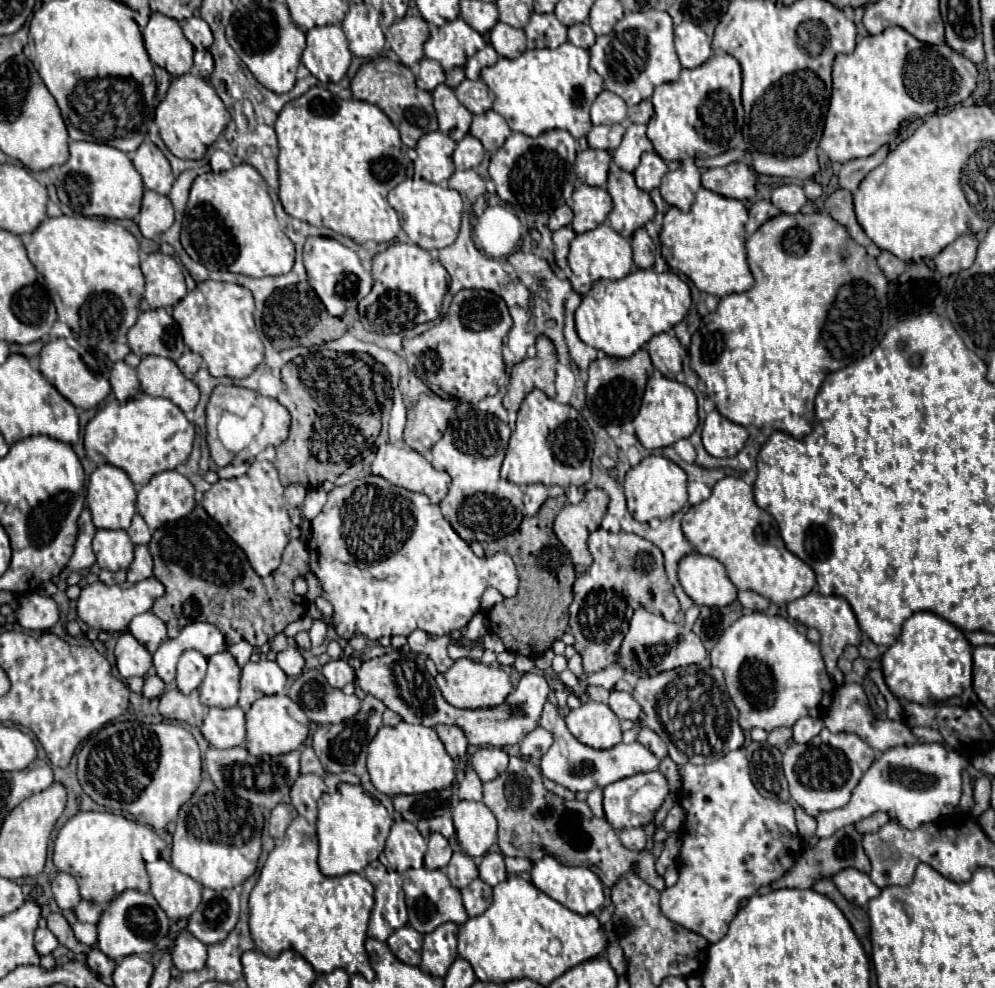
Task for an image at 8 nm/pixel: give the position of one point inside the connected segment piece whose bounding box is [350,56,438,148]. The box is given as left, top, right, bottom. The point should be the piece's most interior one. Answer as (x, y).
(388, 84)

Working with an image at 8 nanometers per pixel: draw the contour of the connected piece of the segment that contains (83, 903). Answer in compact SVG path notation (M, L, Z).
M80 900L78 906L74 908L76 920L78 922L90 922L96 924L98 922L98 914L102 914L102 906L96 902L88 902L88 900Z

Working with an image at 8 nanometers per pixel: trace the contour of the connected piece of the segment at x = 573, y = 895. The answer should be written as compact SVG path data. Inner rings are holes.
M544 856L542 860L532 862L530 870L530 882L540 888L544 894L550 898L558 900L566 908L578 912L578 914L592 914L598 912L600 906L604 904L604 892L602 892L602 882L600 878L590 870L590 868L578 868L578 866L564 866L556 858Z

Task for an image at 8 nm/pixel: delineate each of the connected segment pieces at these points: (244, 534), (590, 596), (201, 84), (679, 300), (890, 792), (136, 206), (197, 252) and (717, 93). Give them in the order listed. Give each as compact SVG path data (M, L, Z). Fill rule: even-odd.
M250 474L230 480L218 480L204 494L202 506L222 526L222 530L226 530L226 534L244 550L250 566L258 576L270 576L278 568L282 550L288 544L288 532L292 528L280 482L276 488L266 486L262 490L254 484Z
M598 528L590 534L588 546L590 546L590 554L592 554L594 562L574 582L574 602L570 604L570 630L576 638L574 648L582 656L584 672L592 674L608 664L614 664L614 654L628 630L628 622L630 622L632 612L638 606L642 606L654 614L662 614L668 622L674 622L674 618L680 612L680 604L678 604L678 598L676 598L672 586L668 584L668 578L664 572L664 558L662 558L660 548L654 546L652 542L648 542L646 538L640 538L636 534L626 534L626 532L612 534L612 532Z
M184 74L172 80L166 98L156 108L156 126L160 128L160 136L166 148L186 160L200 160L206 148L218 138L218 134L230 122L230 112L224 102L218 98L214 88L194 74Z
M638 268L620 280L598 280L592 284L592 290L582 298L576 310L576 332L584 344L604 350L608 356L628 358L636 350L640 350L654 334L672 330L686 316L688 308L690 308L690 288L684 280L680 280L678 274L674 272L658 274L652 268L648 270Z
M918 740L910 746L892 746L886 752L882 752L872 762L872 766L864 772L858 786L852 790L850 802L844 808L820 814L816 818L816 822L818 822L816 838L828 838L830 834L834 834L834 830L848 826L848 824L856 824L856 822L860 822L876 812L886 812L890 816L890 820L898 822L902 828L908 828L908 830L914 830L926 822L938 822L942 818L950 816L954 812L954 808L958 806L960 796L962 796L962 772L968 768L968 764L970 762L964 756L960 756L956 750L944 748L944 744L940 744L940 742Z
M70 142L70 158L56 178L58 196L76 214L104 218L136 218L142 202L142 176L126 152L96 142Z
M238 164L224 172L206 172L194 180L180 240L186 254L208 270L228 270L244 276L280 276L294 266L294 242L280 228L268 186L250 164Z
M716 52L698 68L684 68L678 82L654 88L654 118L648 122L648 138L664 160L694 156L718 156L742 142L744 108L740 100L740 64L726 52Z

